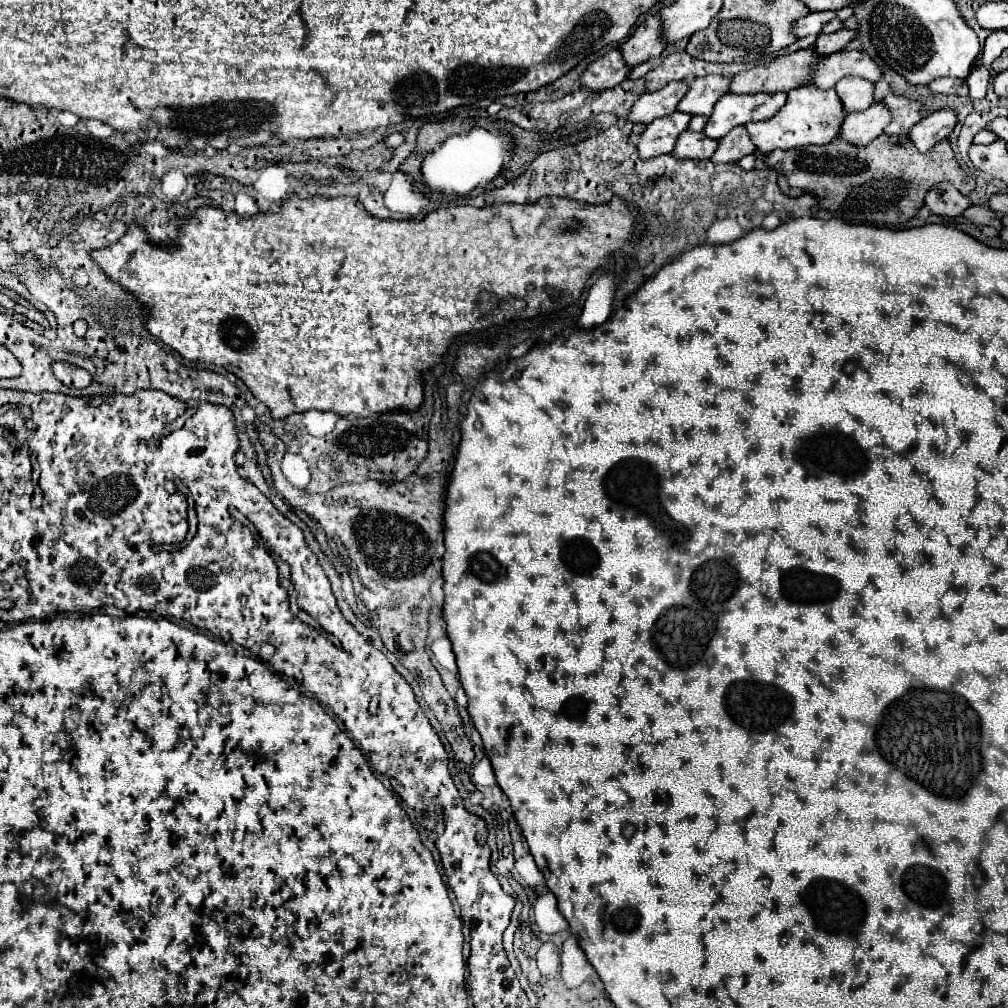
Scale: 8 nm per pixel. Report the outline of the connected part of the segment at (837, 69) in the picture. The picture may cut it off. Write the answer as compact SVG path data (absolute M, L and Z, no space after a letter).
M840 51L834 55L828 55L812 73L812 85L820 89L832 89L836 81L840 81L846 75L858 75L868 81L880 81L882 69L872 61L868 53L862 51Z

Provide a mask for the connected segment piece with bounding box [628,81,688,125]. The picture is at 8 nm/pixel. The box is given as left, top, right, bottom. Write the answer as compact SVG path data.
M672 81L670 87L664 87L664 89L658 89L654 93L642 95L634 103L628 119L632 123L648 125L658 117L666 117L666 115L674 113L680 99L686 95L686 89L688 89L686 81Z

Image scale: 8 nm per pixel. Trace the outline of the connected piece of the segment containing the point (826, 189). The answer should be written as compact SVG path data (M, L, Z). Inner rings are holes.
M880 135L876 137L872 143L868 143L866 147L858 147L858 145L850 145L844 139L834 139L828 145L808 145L804 149L790 149L790 151L782 151L776 149L772 153L768 153L766 163L770 167L774 167L776 171L784 171L788 183L792 177L792 187L804 189L808 193L814 193L818 199L826 199L830 203L830 211L838 211L848 223L872 223L872 225L882 225L884 223L906 223L908 219L912 219L918 209L924 205L924 197L930 191L930 187L934 187L940 181L950 181L960 193L968 195L974 187L976 181L970 179L962 167L958 165L958 159L948 143L948 139L938 141L930 151L920 153L914 143L908 139L908 135Z

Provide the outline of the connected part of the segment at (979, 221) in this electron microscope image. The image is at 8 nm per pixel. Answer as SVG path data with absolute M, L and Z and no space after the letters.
M972 205L972 207L968 207L968 211L964 213L964 217L966 217L968 221L972 221L974 225L992 225L992 227L996 227L996 229L1002 229L1000 217L998 217L990 207Z

